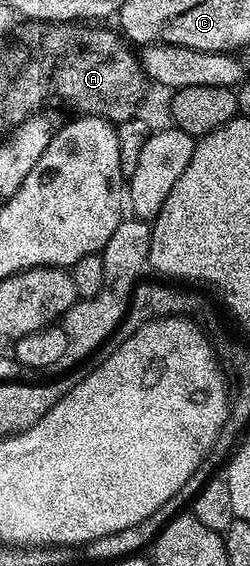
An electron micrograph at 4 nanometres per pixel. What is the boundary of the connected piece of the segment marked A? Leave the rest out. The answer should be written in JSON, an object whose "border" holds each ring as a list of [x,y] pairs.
{"border":[[[77,22],[74,28],[57,28],[55,32],[51,32],[51,40],[47,40],[47,52],[51,52],[47,64],[51,68],[51,80],[47,80],[45,90],[50,97],[52,94],[53,97],[64,100],[76,113],[99,116],[111,123],[120,124],[136,117],[149,82],[136,49],[114,27],[99,27],[103,26],[88,26]]]}

